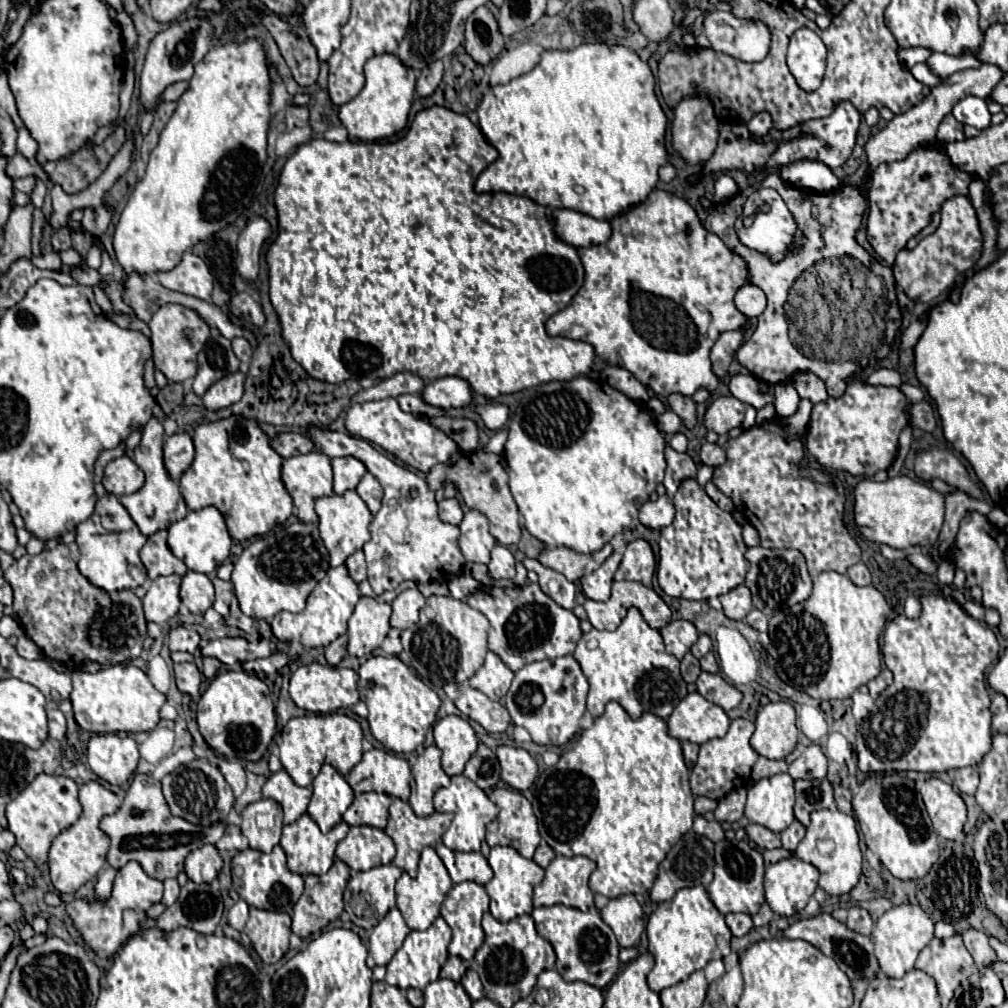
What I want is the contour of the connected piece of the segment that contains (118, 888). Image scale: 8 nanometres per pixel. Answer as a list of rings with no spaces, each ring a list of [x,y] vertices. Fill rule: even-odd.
[[[128,861],[124,867],[118,869],[112,893],[106,901],[86,901],[86,899],[74,899],[66,905],[66,913],[72,919],[76,931],[82,935],[84,943],[100,957],[106,959],[114,955],[120,945],[138,933],[144,925],[146,911],[150,905],[162,901],[162,883],[150,875],[144,873],[144,869],[136,861]]]

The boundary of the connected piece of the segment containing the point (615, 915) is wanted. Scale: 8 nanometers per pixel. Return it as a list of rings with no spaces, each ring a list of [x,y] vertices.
[[[634,895],[610,899],[602,909],[602,919],[614,931],[620,947],[634,947],[640,943],[644,932],[643,910]]]

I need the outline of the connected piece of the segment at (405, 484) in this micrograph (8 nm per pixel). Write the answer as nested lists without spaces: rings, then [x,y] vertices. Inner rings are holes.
[[[308,425],[304,429],[304,435],[314,443],[316,451],[328,455],[330,459],[346,455],[360,459],[384,489],[382,507],[374,515],[370,525],[372,537],[362,547],[366,555],[368,581],[376,595],[382,595],[384,591],[394,591],[404,581],[448,581],[450,577],[464,571],[466,561],[458,549],[458,527],[438,521],[434,491],[428,489],[422,475],[416,475],[414,471],[396,465],[392,459],[374,449],[368,441],[354,435],[322,429],[316,425]],[[384,551],[390,553],[390,559],[382,559]]]

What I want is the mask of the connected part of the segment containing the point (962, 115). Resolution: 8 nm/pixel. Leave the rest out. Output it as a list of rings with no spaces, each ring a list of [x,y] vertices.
[[[964,97],[960,99],[954,109],[952,109],[952,115],[964,123],[964,125],[972,125],[976,129],[986,129],[990,127],[990,111],[984,103],[984,99],[980,97]]]

